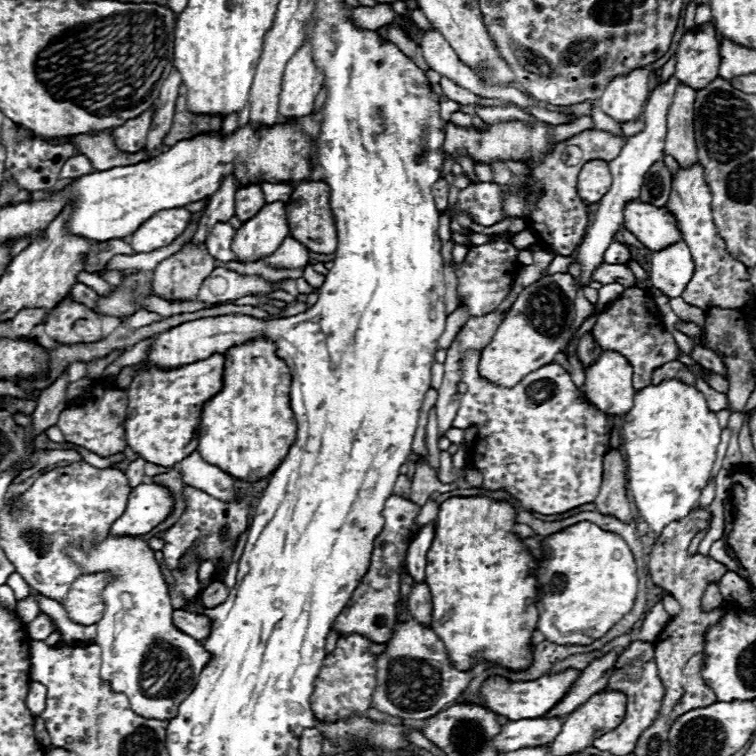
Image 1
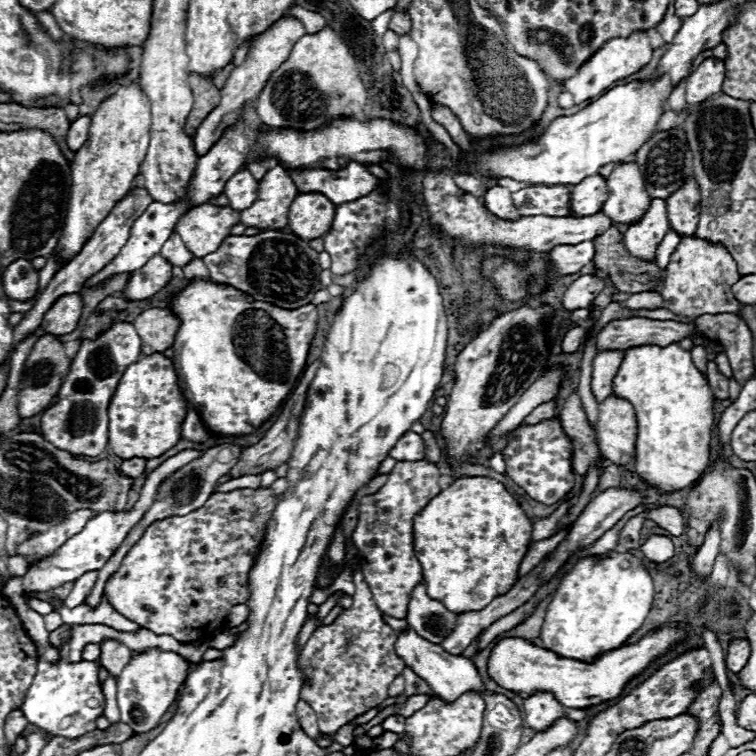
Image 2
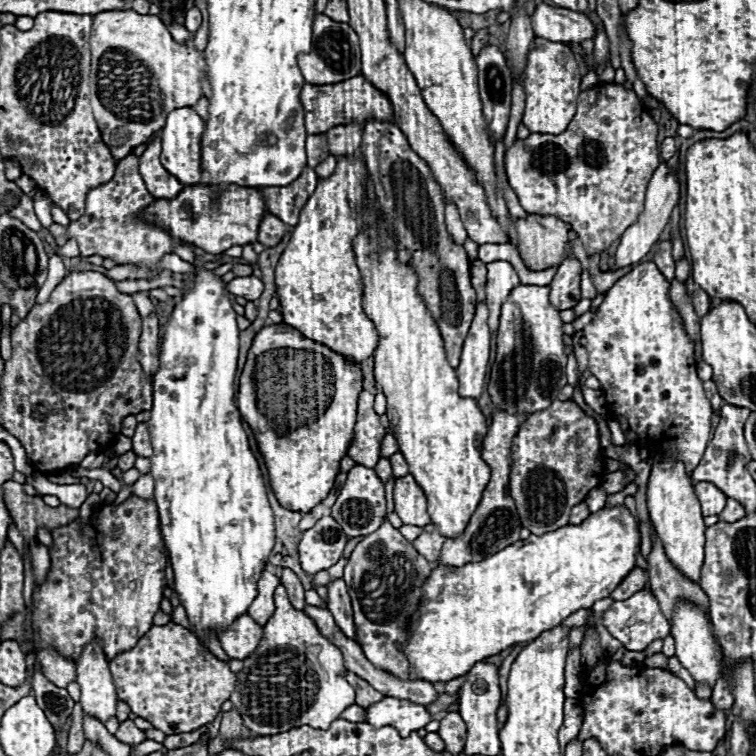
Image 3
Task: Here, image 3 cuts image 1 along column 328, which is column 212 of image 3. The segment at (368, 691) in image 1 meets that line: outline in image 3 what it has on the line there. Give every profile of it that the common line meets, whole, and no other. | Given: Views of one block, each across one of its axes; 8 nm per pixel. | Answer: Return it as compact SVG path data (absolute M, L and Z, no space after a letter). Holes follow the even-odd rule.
M176 622L152 626L132 650L110 660L110 670L118 698L128 702L136 716L166 734L186 734L210 724L220 714L222 702L230 698L236 682L228 662L218 660L200 644L196 634Z

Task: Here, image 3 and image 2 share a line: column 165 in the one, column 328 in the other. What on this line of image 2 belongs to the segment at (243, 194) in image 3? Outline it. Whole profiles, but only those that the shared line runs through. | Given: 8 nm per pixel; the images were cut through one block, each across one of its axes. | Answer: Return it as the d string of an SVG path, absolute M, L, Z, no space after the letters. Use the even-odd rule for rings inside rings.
M298 194L290 204L288 228L304 240L324 236L332 226L334 208L336 206L324 194Z

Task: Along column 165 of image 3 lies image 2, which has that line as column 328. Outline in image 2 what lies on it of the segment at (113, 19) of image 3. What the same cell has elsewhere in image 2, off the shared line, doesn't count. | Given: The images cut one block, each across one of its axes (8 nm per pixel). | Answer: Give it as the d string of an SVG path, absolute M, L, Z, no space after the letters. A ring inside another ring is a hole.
M324 26L316 34L304 34L292 48L288 60L272 72L256 100L256 112L266 126L316 130L334 118L354 118L364 112L368 92L360 78L356 56L336 30Z

